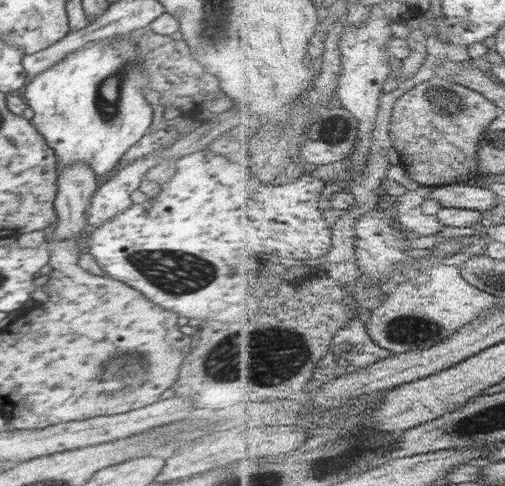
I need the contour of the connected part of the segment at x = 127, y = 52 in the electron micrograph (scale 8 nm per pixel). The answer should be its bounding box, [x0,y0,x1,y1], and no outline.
[25,34,154,177]

